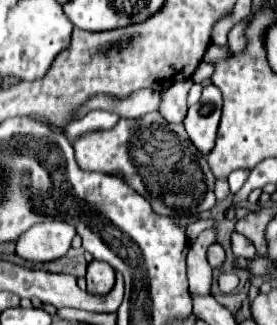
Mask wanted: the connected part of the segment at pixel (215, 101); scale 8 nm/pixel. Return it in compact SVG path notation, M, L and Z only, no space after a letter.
M209 84L203 88L203 96L201 100L189 108L183 126L189 134L191 144L203 154L207 156L213 146L215 146L215 138L217 138L217 126L219 126L219 116L221 116L221 92Z

